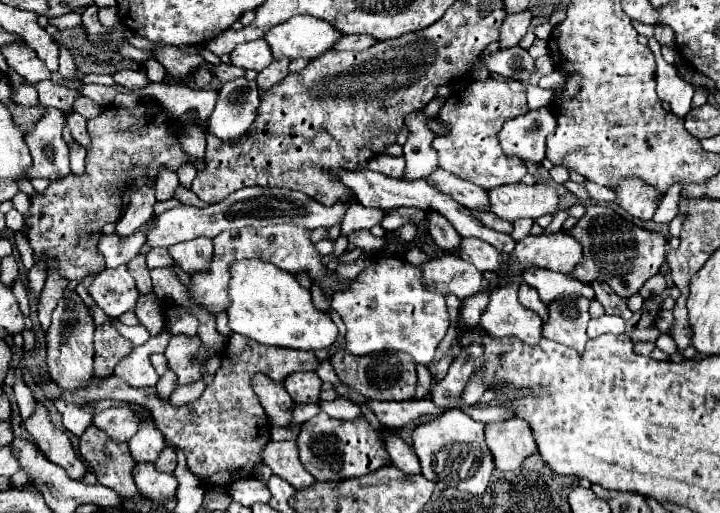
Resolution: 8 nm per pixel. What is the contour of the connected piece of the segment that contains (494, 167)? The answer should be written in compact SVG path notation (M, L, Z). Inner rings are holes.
M490 76L488 80L472 80L454 90L442 104L438 118L450 124L450 134L434 138L434 150L438 152L438 166L458 174L464 180L480 188L494 188L520 182L526 174L526 164L520 158L506 156L498 144L498 130L510 118L526 114L526 84L516 80L504 80Z

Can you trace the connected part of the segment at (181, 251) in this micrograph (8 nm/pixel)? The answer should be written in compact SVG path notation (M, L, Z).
M196 238L190 242L180 242L168 248L168 252L174 258L176 266L184 270L188 276L192 276L196 272L208 270L208 264L214 256L214 244L210 238Z

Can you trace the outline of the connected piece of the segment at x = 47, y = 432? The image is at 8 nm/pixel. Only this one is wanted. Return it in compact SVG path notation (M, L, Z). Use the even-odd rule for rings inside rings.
M36 402L34 412L26 420L26 430L34 436L38 448L44 452L44 456L48 456L48 460L52 460L52 464L58 464L60 468L64 468L68 472L68 476L72 476L74 480L80 480L88 472L86 462L76 456L66 432L58 430L52 424L50 412L44 404Z

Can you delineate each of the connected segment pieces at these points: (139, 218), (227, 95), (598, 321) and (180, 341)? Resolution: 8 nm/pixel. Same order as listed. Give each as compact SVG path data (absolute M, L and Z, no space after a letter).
M140 188L138 194L130 194L128 210L116 224L116 232L122 236L128 236L136 228L146 224L150 220L150 216L154 214L154 204L156 204L154 188Z
M248 78L224 82L218 90L216 108L208 118L208 132L224 142L236 144L258 116L260 92L258 84Z
M600 316L600 318L592 318L588 324L588 336L596 338L600 334L624 334L626 330L626 322L620 316Z
M172 336L164 352L170 368L178 376L178 384L190 384L200 378L200 368L192 364L192 352L200 348L202 340L198 336Z

